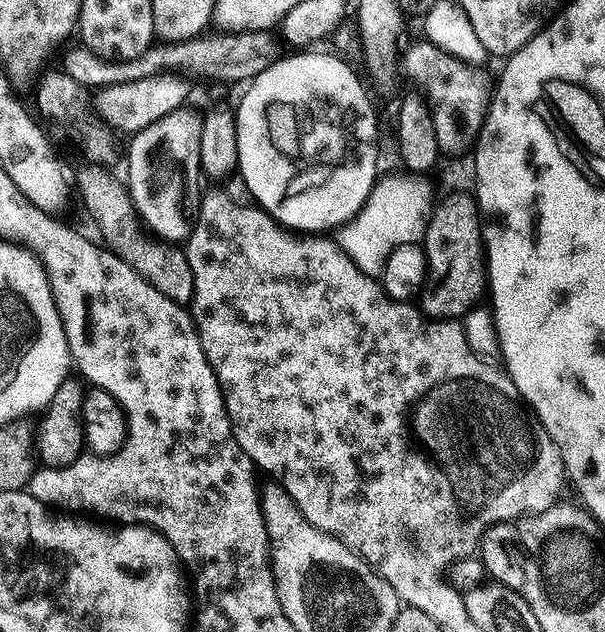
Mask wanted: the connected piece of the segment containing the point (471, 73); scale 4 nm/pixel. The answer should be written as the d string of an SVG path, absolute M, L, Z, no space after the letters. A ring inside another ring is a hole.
M420 39L415 49L404 52L403 67L409 74L417 79L431 80L435 84L435 101L433 100L432 117L434 119L434 133L439 132L439 125L467 125L467 121L484 121L487 108L490 105L491 86L493 77L483 71L484 68L460 63L458 60L449 59L448 55L428 39Z

